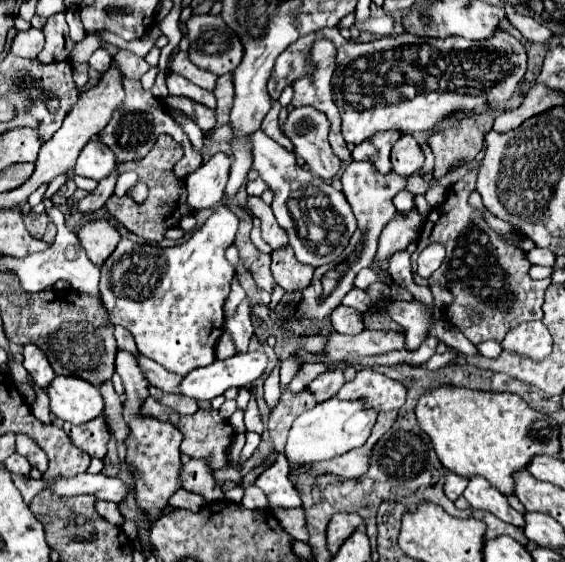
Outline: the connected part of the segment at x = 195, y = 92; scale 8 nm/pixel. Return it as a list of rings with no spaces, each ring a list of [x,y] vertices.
[[[176,73],[168,75],[166,85],[168,85],[170,95],[188,97],[188,99],[192,99],[192,101],[196,101],[196,103],[202,103],[202,105],[210,107],[210,109],[216,107],[216,99],[214,99],[214,95],[212,95],[210,91],[206,91],[206,89],[202,89],[202,87],[190,83],[190,81],[186,81],[182,75],[176,75]]]

